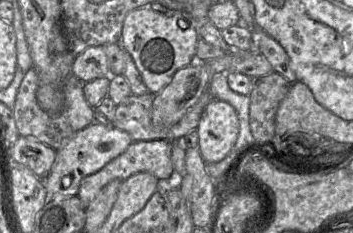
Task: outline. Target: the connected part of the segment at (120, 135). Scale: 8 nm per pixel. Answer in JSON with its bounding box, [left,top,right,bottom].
[45,122,133,198]

